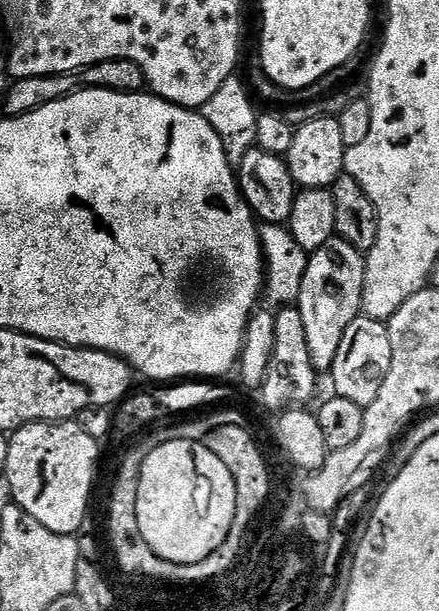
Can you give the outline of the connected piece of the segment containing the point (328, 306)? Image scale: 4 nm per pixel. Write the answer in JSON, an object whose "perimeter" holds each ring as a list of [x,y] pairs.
{"perimeter":[[[334,237],[314,253],[308,254],[305,263],[305,274],[301,280],[299,299],[295,308],[303,315],[303,332],[307,335],[307,351],[311,353],[311,363],[318,374],[325,375],[332,370],[335,361],[335,351],[343,339],[343,331],[351,327],[355,318],[362,316],[363,287],[365,286],[365,257],[355,247],[341,237]]]}

